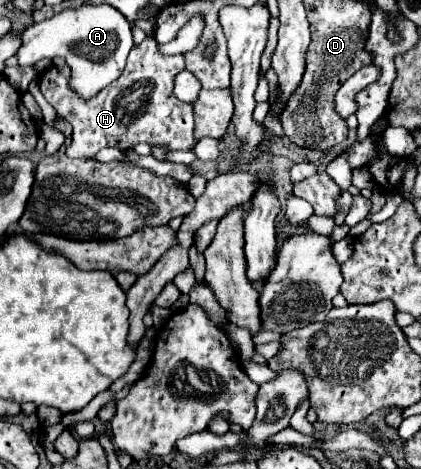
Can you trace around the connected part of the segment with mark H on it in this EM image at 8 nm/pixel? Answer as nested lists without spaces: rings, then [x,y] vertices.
[[[147,37],[141,45],[131,49],[123,75],[89,101],[77,97],[77,93],[69,89],[71,69],[67,65],[51,65],[47,71],[43,71],[39,77],[39,87],[57,115],[73,125],[73,143],[67,147],[69,157],[95,159],[103,147],[121,145],[121,149],[129,151],[137,143],[165,145],[167,151],[193,151],[197,145],[197,137],[193,133],[193,107],[173,97],[173,81],[183,69],[185,61],[181,55],[159,55],[157,41]]]

